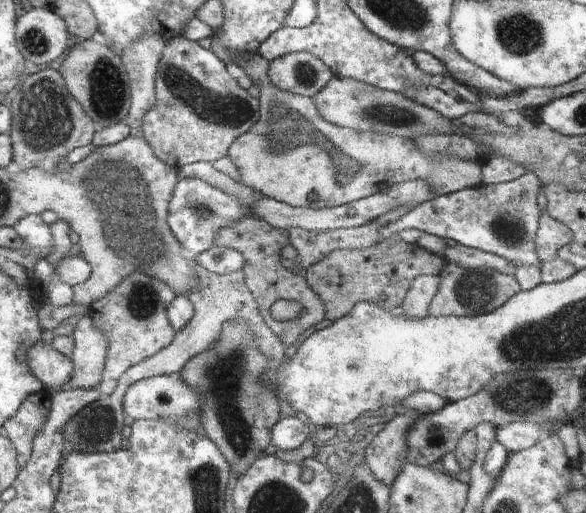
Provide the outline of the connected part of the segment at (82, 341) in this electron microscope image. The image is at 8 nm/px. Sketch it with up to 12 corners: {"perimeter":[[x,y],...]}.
{"perimeter":[[85,312],[73,333],[64,388],[96,388],[107,339]]}

